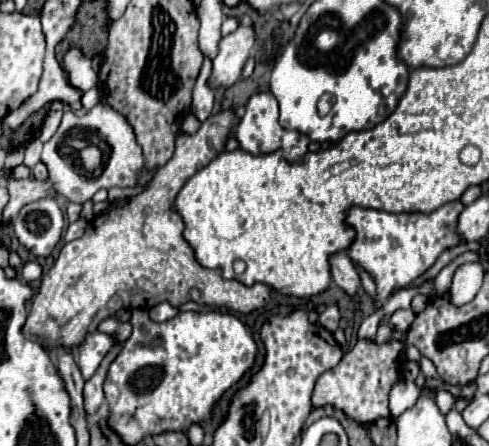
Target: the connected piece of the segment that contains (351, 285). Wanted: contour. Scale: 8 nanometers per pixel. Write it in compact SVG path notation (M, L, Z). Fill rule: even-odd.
M333 254L329 258L329 266L331 266L331 278L333 282L343 288L349 296L355 296L359 292L359 274L353 266L353 262L343 256L343 254Z

